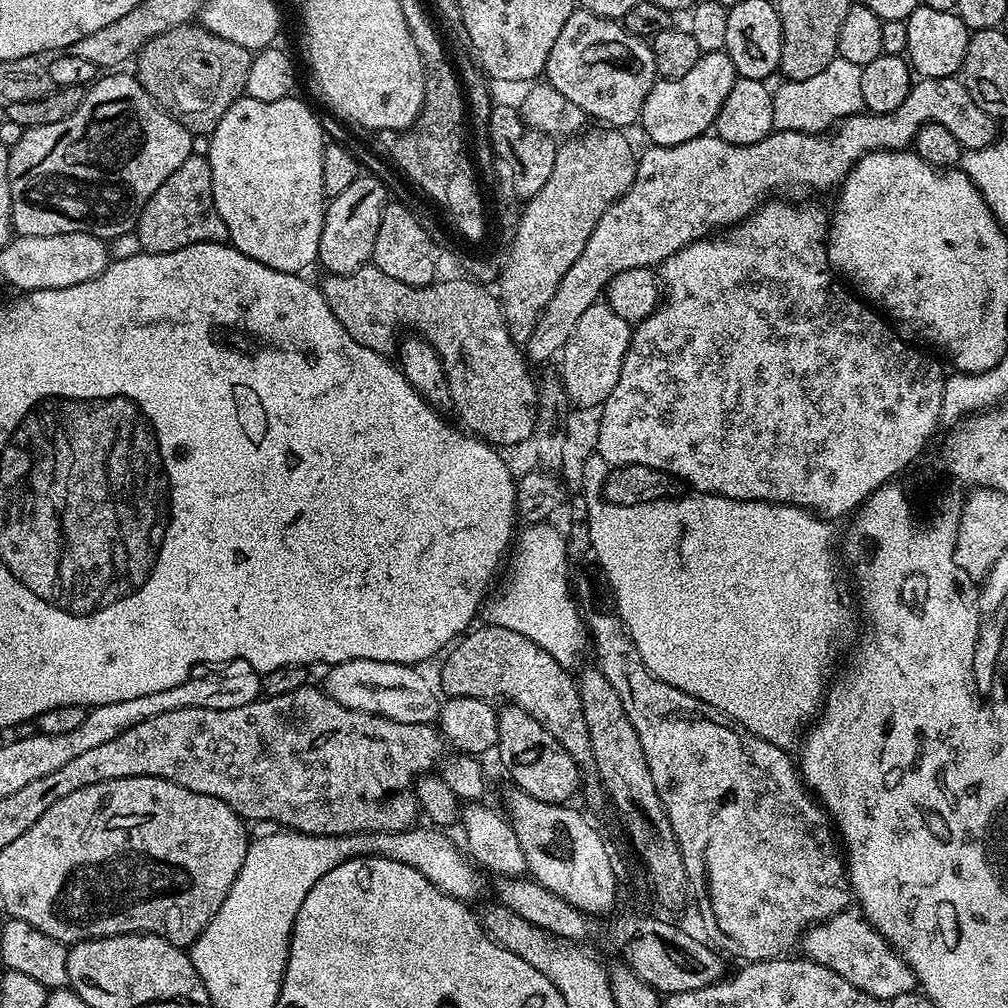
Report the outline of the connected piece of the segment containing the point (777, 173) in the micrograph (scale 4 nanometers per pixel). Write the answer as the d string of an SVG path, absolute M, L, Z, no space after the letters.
M929 76L917 79L913 83L910 94L906 94L906 102L902 102L902 106L898 106L898 110L888 113L887 116L877 116L875 114L861 114L858 116L847 116L845 120L841 120L827 134L817 134L814 132L782 132L773 130L769 136L762 138L762 142L754 142L753 144L731 144L726 142L720 136L715 134L705 134L698 138L690 138L690 142L682 142L678 146L655 146L645 147L639 153L636 161L636 177L632 184L624 194L608 207L606 214L602 214L602 218L598 218L598 226L594 226L594 234L590 234L590 238L586 242L586 246L582 250L582 254L578 254L574 266L570 266L570 270L566 270L566 274L562 274L562 282L558 282L558 290L554 290L554 296L550 298L550 302L540 311L540 316L536 319L536 324L532 327L532 333L526 345L526 356L529 361L548 360L552 355L555 357L557 353L563 349L564 344L570 338L570 334L574 330L574 326L578 322L578 318L582 318L582 314L586 314L586 310L590 310L590 306L597 303L601 299L602 293L607 289L608 283L618 274L622 274L622 270L634 270L635 268L652 268L658 266L663 260L668 258L670 254L674 254L678 250L685 248L688 244L693 244L696 240L703 240L713 230L727 230L740 223L741 220L747 220L748 216L760 207L762 201L769 194L780 194L783 188L804 188L809 184L812 188L828 188L839 185L847 176L849 170L853 168L866 155L867 152L883 152L885 150L904 150L915 141L918 130L923 124L941 124L946 126L946 130L950 130L950 134L954 134L954 138L958 138L961 149L969 148L985 148L987 144L991 144L998 135L997 121L993 117L986 115L982 110L982 106L978 106L978 102L974 102L974 98L970 98L970 90L966 90L963 79L956 76L947 76L946 78L930 78Z

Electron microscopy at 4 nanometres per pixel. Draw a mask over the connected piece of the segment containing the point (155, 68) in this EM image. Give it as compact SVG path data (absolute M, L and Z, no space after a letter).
M189 22L166 30L166 34L158 34L158 38L150 38L150 42L146 42L134 57L134 75L146 94L150 94L150 98L170 113L187 132L196 138L207 137L216 129L218 122L222 122L222 114L226 114L226 110L245 95L246 74L250 74L252 57L253 53L238 46L238 42L218 38L218 34L210 34L210 30L201 28L199 23Z

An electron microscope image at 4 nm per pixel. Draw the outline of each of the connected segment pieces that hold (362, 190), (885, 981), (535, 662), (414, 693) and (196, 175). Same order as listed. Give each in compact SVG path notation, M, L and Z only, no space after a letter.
M361 174L354 178L354 182L350 182L347 190L342 190L342 194L331 197L327 201L322 222L322 238L318 246L318 264L319 267L325 268L323 270L325 273L334 276L349 276L350 273L365 267L371 261L374 238L378 238L378 226L382 222L384 205L389 199L387 196L388 192L378 177Z
M845 910L836 916L831 916L829 920L824 920L821 924L813 924L802 937L803 955L807 959L834 970L834 974L842 974L842 978L846 978L850 986L858 986L860 992L865 992L885 1002L891 1002L898 994L917 991L916 976L904 958L899 956L896 949L886 942L886 938L882 938L882 934L878 934L878 930L872 928L863 915L853 912Z
M485 623L483 627L473 627L451 645L450 651L443 657L439 687L444 687L449 697L479 698L489 702L504 700L500 702L517 704L547 732L554 734L554 738L558 738L566 754L574 758L581 770L591 769L590 734L573 673L554 662L542 646L534 646L534 642L523 634L497 624Z
M351 660L331 665L322 687L334 702L342 702L350 710L362 710L407 724L432 724L437 719L441 701L436 700L437 689L428 685L419 667L398 662Z
M193 154L154 190L150 202L140 215L140 221L134 229L140 239L143 251L173 252L195 244L227 244L229 243L226 222L218 214L214 206L212 193L212 175L207 155Z

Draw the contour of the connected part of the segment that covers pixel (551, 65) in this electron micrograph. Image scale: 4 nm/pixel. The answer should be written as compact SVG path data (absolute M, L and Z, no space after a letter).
M583 10L572 12L570 18L566 18L566 26L562 26L554 47L550 50L550 56L546 58L542 76L547 84L558 90L558 94L570 98L574 106L581 108L585 117L592 119L593 116L601 125L617 130L623 130L639 121L646 94L650 94L652 85L658 79L652 46L645 37L630 34L623 23Z

